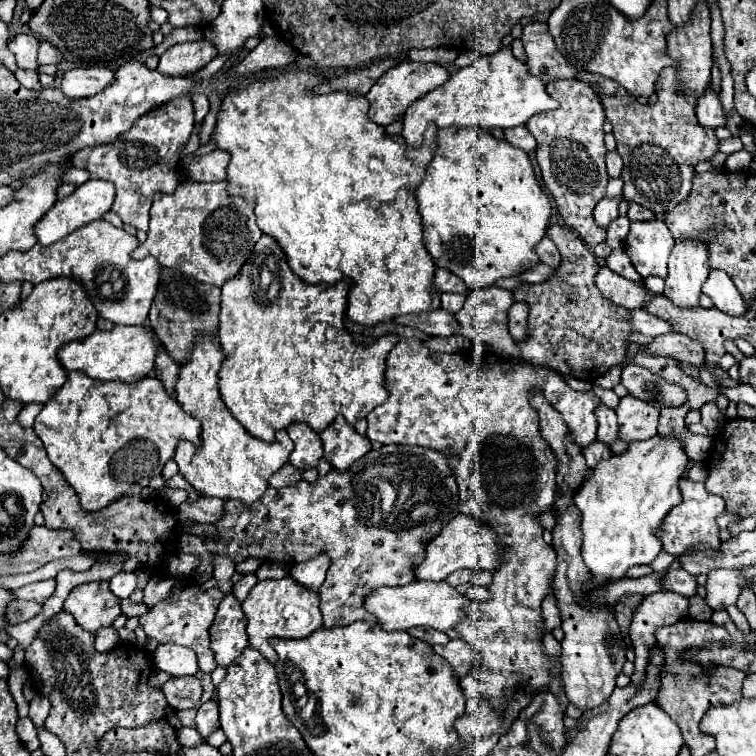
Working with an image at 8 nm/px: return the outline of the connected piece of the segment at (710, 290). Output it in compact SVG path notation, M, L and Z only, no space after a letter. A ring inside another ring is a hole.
M716 274L714 278L708 278L708 282L702 286L702 292L708 294L714 306L724 310L728 316L742 316L748 306L742 304L742 296L734 288L734 282L722 276L724 274Z

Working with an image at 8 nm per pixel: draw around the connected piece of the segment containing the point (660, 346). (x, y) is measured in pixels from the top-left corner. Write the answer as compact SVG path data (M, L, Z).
M668 332L658 336L650 346L646 346L648 354L658 354L658 356L672 356L680 362L692 364L700 370L700 374L706 372L704 368L704 344L698 340L690 340L688 336L680 332Z

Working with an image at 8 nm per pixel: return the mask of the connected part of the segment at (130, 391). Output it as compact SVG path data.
M70 372L56 396L36 416L34 432L44 442L52 464L76 490L80 506L96 512L122 496L140 494L148 486L148 480L160 474L164 464L174 456L180 438L200 444L198 426L198 418L184 412L166 394L158 378L124 384L98 382L82 372Z

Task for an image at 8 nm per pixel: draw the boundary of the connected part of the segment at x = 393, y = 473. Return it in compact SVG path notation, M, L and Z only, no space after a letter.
M388 444L388 446L382 446L380 450L370 450L366 456L362 456L360 460L356 460L346 472L338 472L338 470L330 470L326 476L318 478L316 482L306 482L306 480L300 480L292 486L286 486L286 488L266 488L264 496L258 498L254 504L250 506L244 506L240 500L226 500L226 518L218 520L216 528L218 528L218 536L214 538L200 538L200 536L192 536L192 534L182 534L178 538L178 550L180 552L186 552L186 554L194 554L202 560L202 564L198 564L194 576L190 576L194 582L198 584L204 584L206 580L212 578L212 572L214 572L214 556L228 556L234 560L234 564L242 562L244 558L252 556L252 558L260 558L260 560L276 560L276 562L304 562L304 560L310 560L318 554L328 554L332 564L326 572L326 580L322 582L322 588L320 588L320 610L322 610L322 616L324 616L324 626L326 628L334 628L334 626L346 626L346 624L352 624L356 620L374 620L374 616L370 612L366 612L364 608L364 598L380 588L380 586L402 586L402 584L408 584L414 580L414 568L424 560L424 550L426 550L426 544L442 530L442 526L446 522L450 522L454 516L458 514L458 488L456 488L456 482L454 482L454 476L452 476L452 470L448 466L448 458L436 450L430 450L430 448L420 448L420 446L398 446L398 444Z

